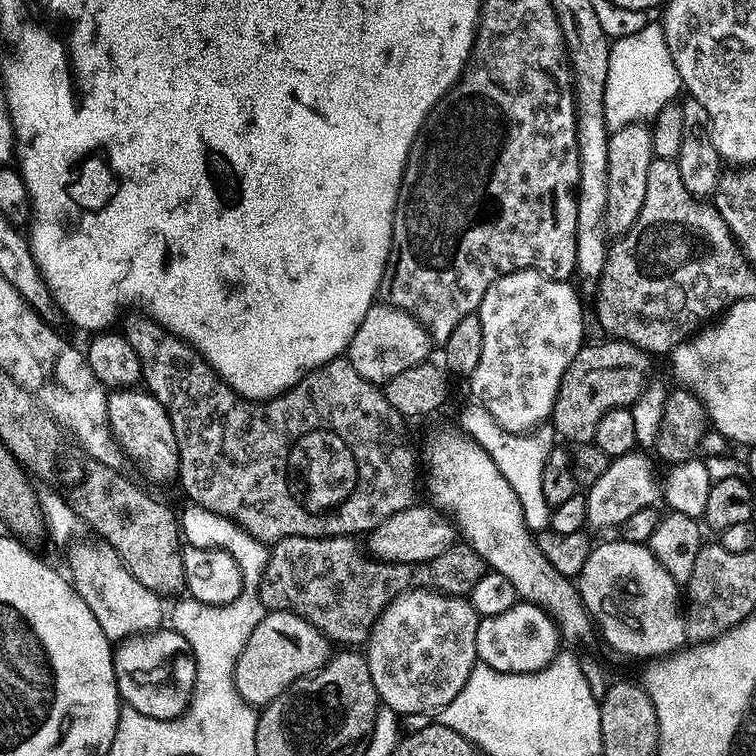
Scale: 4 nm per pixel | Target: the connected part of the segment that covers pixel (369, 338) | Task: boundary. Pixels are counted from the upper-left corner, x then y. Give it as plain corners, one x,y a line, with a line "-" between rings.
374,302
366,310
358,330
354,330
354,338
346,349
346,359
354,366
354,370
358,370
361,378
383,386
402,374
402,370
410,370
410,366
425,363
429,359
428,348
428,332
409,312
387,302

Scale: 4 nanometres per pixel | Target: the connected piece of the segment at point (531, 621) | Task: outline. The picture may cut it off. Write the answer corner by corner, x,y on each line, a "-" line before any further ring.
517,602
502,614
485,616
476,626
476,655
479,663
500,672
536,672
547,666
558,653
558,625
537,604

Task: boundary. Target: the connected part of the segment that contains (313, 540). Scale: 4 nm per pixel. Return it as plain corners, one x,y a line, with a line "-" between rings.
287,536
275,541
264,568
268,592
260,589
261,599
276,610
287,606
301,614
317,612
328,623
326,632
333,641
341,640
344,646
363,645
383,606
406,590
406,576
412,575
414,568
362,556
356,542
350,536

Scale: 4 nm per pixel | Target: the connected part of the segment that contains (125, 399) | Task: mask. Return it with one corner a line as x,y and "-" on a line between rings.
121,388
106,396
106,424
120,448
140,467
140,472
156,484
176,480
180,471
180,450
168,411
147,390

